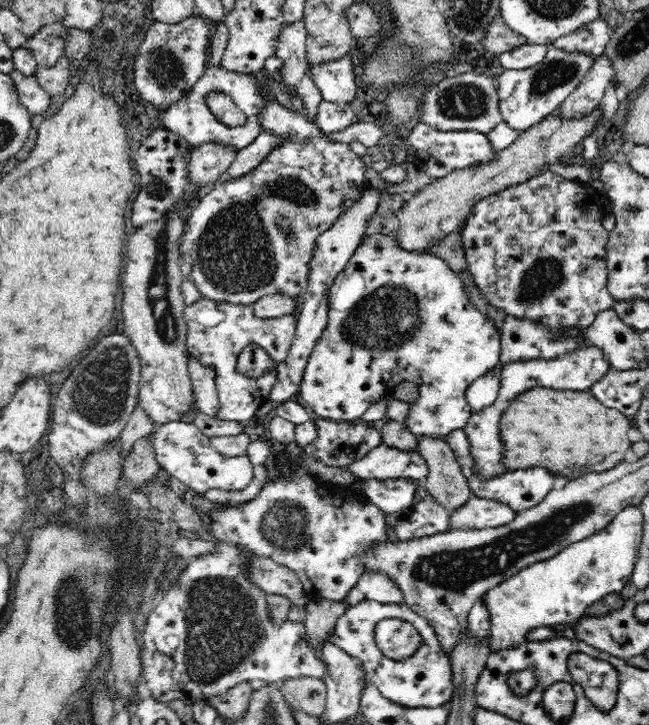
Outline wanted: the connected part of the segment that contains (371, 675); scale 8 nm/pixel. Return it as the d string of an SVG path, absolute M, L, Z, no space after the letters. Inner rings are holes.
M362 600L354 606L350 606L336 622L332 636L326 643L339 645L353 657L363 661L364 672L368 682L372 683L382 696L407 708L437 708L448 706L453 695L452 669L449 655L441 650L436 633L427 620L416 612L410 610L405 603L402 604L380 604L375 600ZM395 618L412 624L420 633L421 644L412 653L412 656L404 657L402 660L390 660L379 649L375 641L375 626L381 620Z

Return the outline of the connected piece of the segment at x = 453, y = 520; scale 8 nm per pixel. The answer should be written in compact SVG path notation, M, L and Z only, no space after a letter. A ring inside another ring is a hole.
M473 494L461 508L454 509L450 512L448 530L479 531L484 530L484 528L496 528L510 524L516 515L506 504L483 499Z

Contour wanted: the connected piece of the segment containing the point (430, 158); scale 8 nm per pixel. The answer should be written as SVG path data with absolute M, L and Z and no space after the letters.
M419 119L411 130L409 141L410 146L415 148L415 158L420 168L435 180L444 178L456 170L490 162L497 150L490 145L486 136L487 134L476 131L439 131Z

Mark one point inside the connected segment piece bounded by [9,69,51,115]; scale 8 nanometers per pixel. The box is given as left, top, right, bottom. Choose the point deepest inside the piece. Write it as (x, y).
(31, 95)

